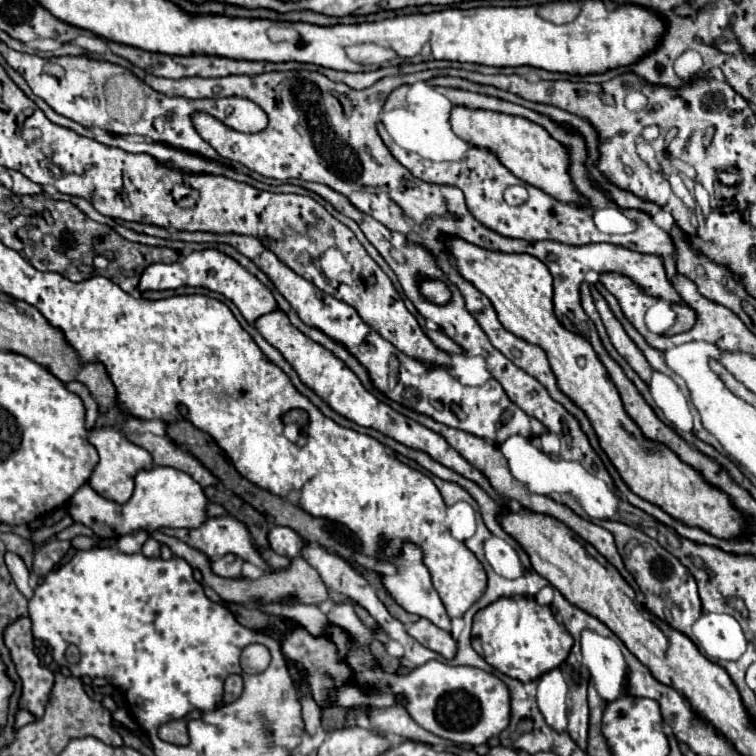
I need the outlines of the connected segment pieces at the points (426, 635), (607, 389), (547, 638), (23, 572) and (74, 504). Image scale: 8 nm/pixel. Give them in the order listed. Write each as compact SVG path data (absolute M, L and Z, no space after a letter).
M419 618L409 630L407 630L417 642L421 642L425 648L441 654L447 660L453 660L455 652L457 652L457 642L453 640L453 636L441 628L437 628L433 622L429 622L427 618Z
M441 236L441 240L443 240L443 246L445 246L445 252L453 258L453 262L457 266L457 272L465 280L469 280L475 288L479 288L491 300L491 304L497 310L497 316L499 316L501 324L509 332L513 332L515 336L519 336L519 338L523 338L523 340L527 340L531 344L537 344L537 346L541 346L547 352L551 370L553 370L553 374L557 378L557 386L561 388L561 392L565 392L565 396L569 396L589 416L603 452L609 456L609 460L613 462L613 466L621 474L623 482L637 496L649 500L651 504L657 504L659 508L663 508L667 514L671 514L673 518L681 520L683 524L699 526L699 528L703 528L705 532L709 532L709 534L713 534L717 538L735 538L735 536L739 536L739 534L743 534L747 530L745 520L731 506L731 500L729 500L727 494L723 494L721 490L709 486L701 478L699 472L695 472L689 464L681 462L679 456L673 454L667 446L645 438L643 432L637 428L637 424L627 416L627 412L623 408L623 402L619 398L619 392L617 392L615 384L609 380L609 374L607 374L605 366L601 364L601 360L597 358L597 354L593 352L591 344L583 336L577 336L577 334L565 330L561 326L561 322L557 320L557 316L553 312L553 276L551 276L551 272L547 270L547 266L541 260L537 260L535 256L529 256L525 252L523 254L515 254L515 252L513 254L505 254L505 252L485 250L485 248L475 246L475 244L469 244L467 240L461 240L459 236Z
M499 598L473 618L473 648L491 666L521 682L541 678L545 672L561 666L573 646L571 634L555 620L549 606L537 604L533 598Z
M13 552L5 554L5 562L7 562L7 568L9 568L9 572L11 572L11 576L13 576L19 592L25 598L31 598L33 596L33 588L29 586L29 570L27 570L25 562L17 554L13 554Z
M153 466L151 470L141 470L135 476L135 492L125 504L101 498L89 484L85 484L75 492L67 510L75 522L89 526L99 538L121 538L135 530L153 532L163 526L197 528L207 518L205 506L207 498L203 488L189 474L167 466Z

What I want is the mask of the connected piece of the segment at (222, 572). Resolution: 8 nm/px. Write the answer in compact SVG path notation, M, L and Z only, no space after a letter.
M227 554L219 560L213 560L211 562L211 568L217 576L223 576L223 578L243 578L241 576L241 568L243 568L243 560L239 556L233 556L233 554Z

